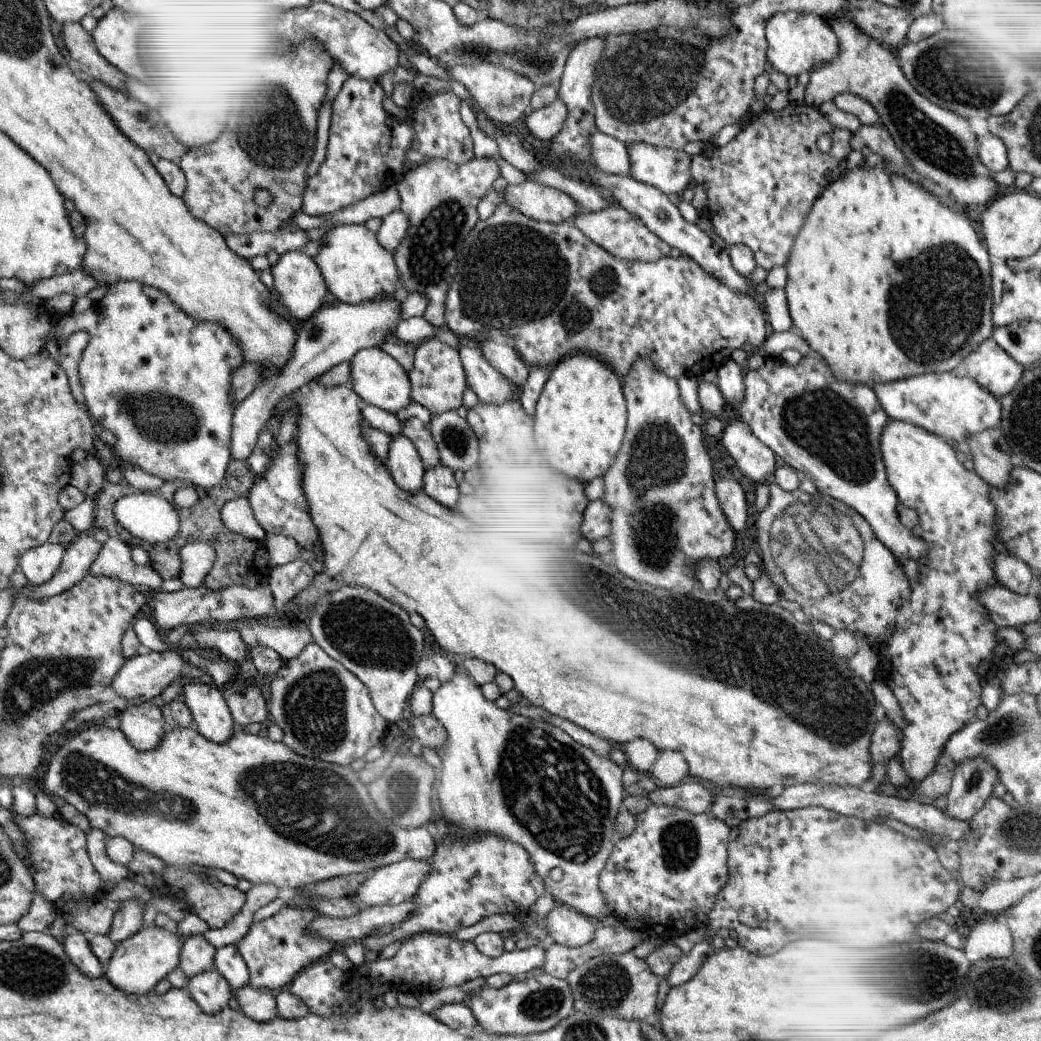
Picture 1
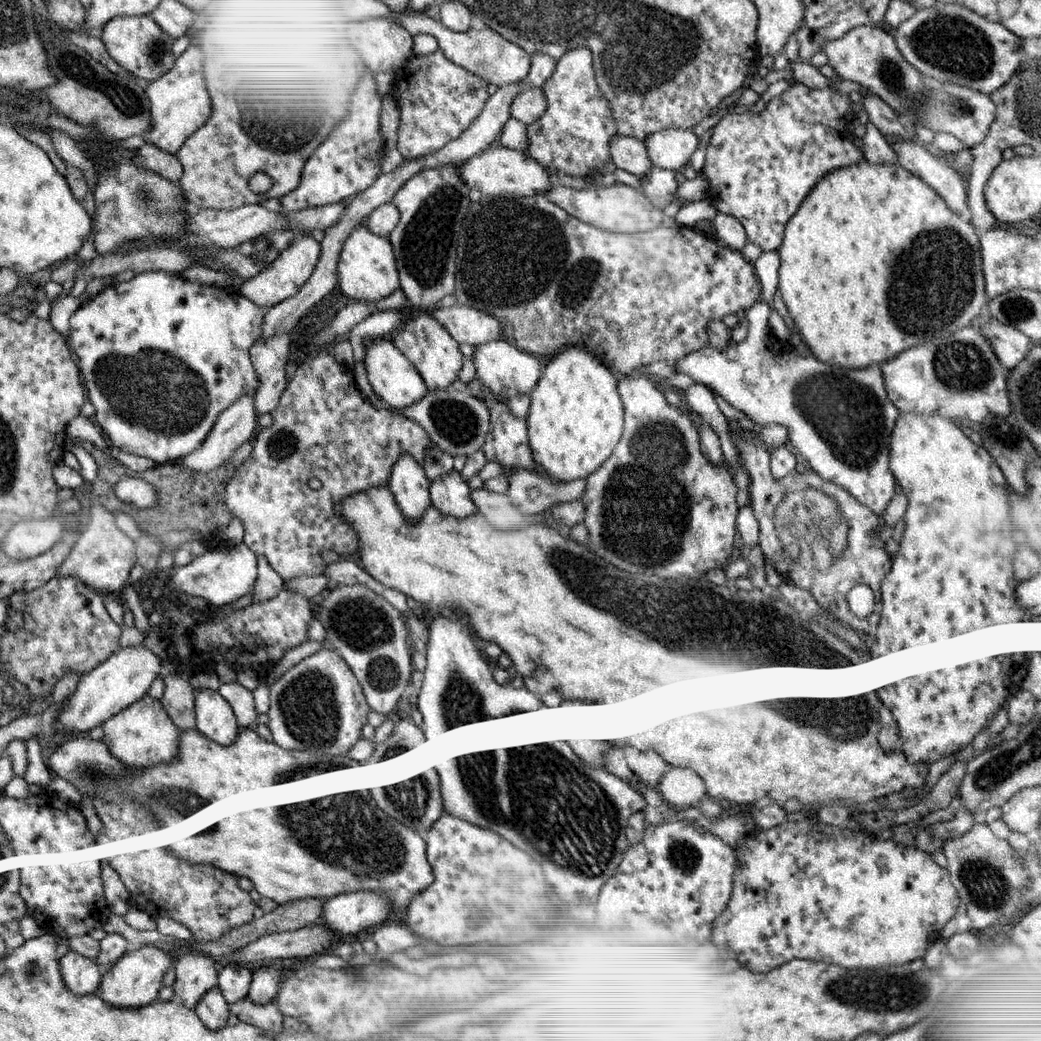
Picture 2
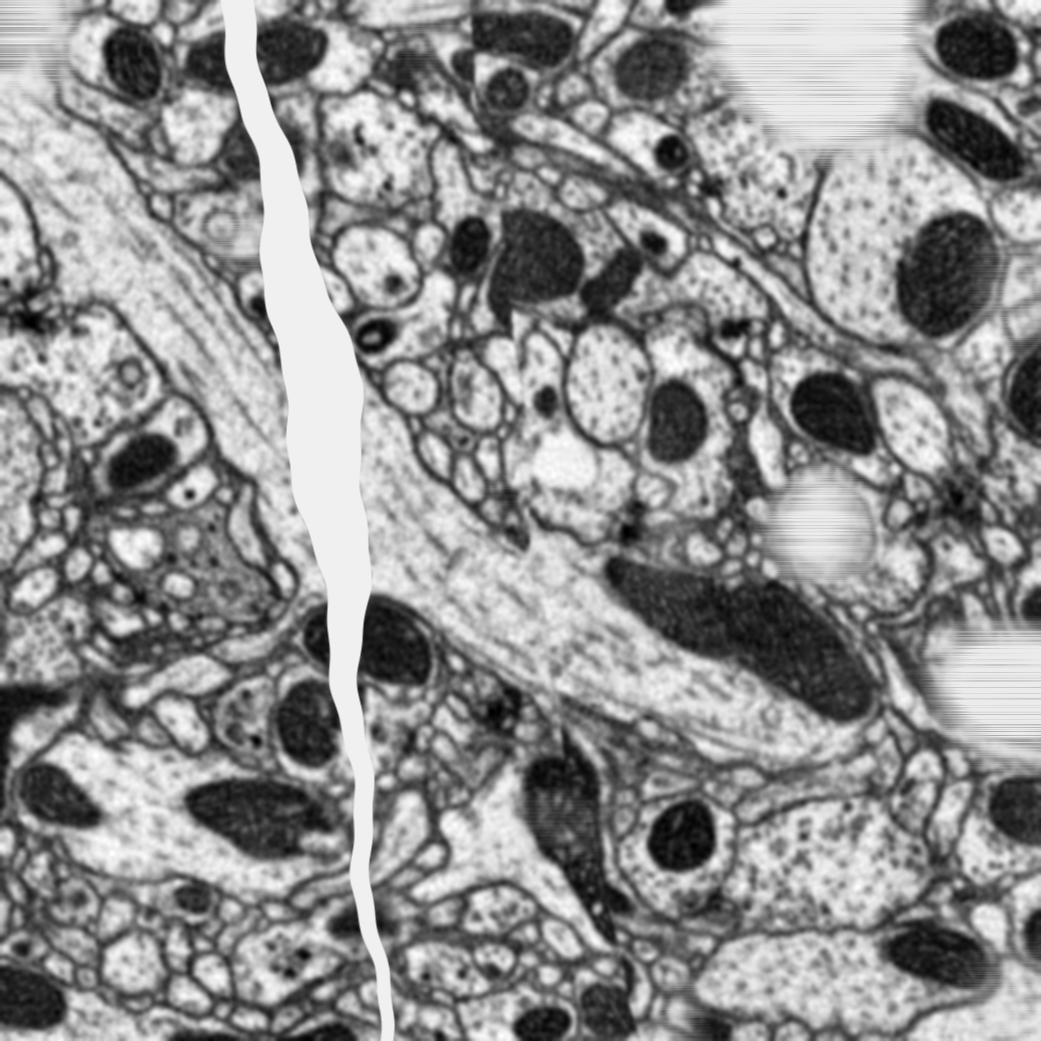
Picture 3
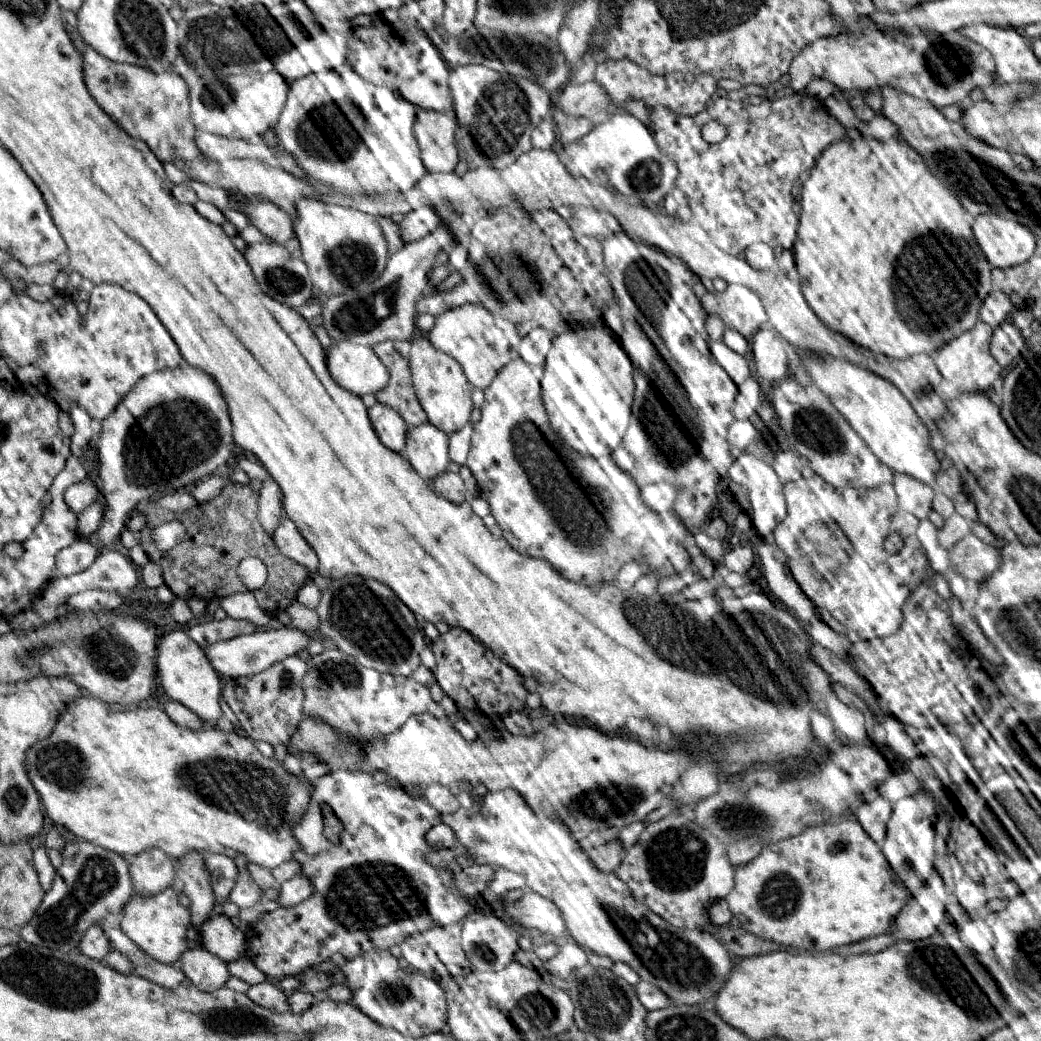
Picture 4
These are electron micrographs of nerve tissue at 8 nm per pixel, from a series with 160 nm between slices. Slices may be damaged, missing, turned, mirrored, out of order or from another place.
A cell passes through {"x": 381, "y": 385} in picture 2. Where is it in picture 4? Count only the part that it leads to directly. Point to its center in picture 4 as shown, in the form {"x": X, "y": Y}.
{"x": 355, "y": 367}

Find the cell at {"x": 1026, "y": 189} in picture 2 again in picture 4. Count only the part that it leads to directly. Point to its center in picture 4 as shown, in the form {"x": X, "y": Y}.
{"x": 1005, "y": 243}

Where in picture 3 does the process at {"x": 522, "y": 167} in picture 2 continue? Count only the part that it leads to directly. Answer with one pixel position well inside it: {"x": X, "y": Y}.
{"x": 579, "y": 192}

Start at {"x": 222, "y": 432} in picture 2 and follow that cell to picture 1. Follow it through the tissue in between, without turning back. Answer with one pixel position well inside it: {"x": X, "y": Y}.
{"x": 333, "y": 335}

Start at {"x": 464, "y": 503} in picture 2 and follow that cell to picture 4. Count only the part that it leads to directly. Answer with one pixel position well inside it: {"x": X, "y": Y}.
{"x": 427, "y": 447}

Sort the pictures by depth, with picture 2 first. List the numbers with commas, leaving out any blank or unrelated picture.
2, 1, 3, 4

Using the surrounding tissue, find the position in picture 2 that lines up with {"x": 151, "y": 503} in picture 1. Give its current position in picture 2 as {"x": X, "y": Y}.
{"x": 146, "y": 483}

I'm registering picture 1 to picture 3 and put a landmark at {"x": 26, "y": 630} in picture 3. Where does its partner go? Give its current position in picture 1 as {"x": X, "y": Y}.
{"x": 49, "y": 608}

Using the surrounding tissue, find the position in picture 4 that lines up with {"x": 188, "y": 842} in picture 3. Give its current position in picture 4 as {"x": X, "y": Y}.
{"x": 207, "y": 821}

